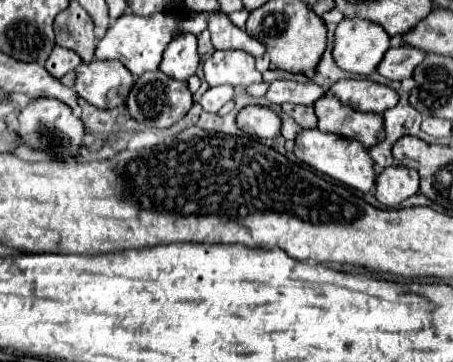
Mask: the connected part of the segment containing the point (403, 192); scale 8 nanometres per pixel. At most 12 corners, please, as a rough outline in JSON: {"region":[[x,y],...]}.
{"region":[[386,167],[376,177],[376,199],[394,207],[418,193],[418,173]]}

